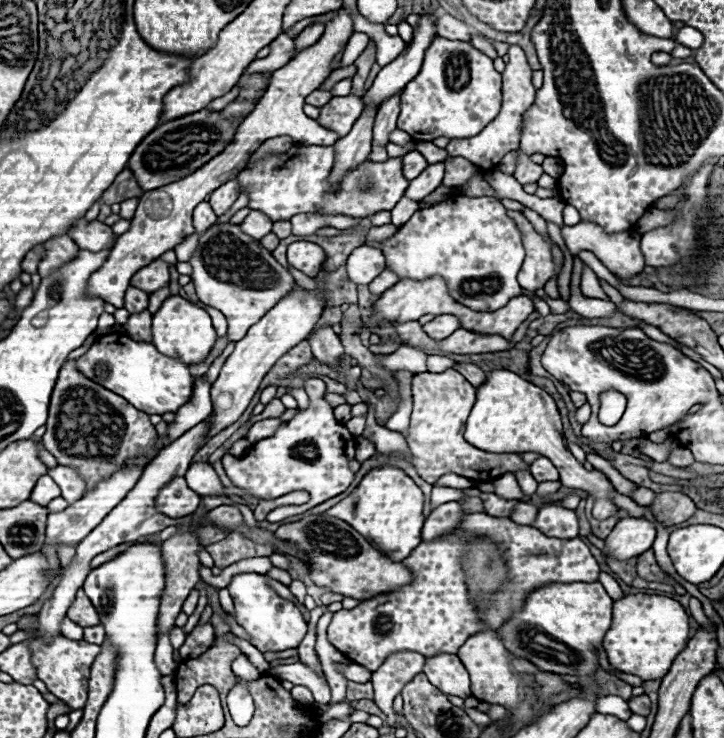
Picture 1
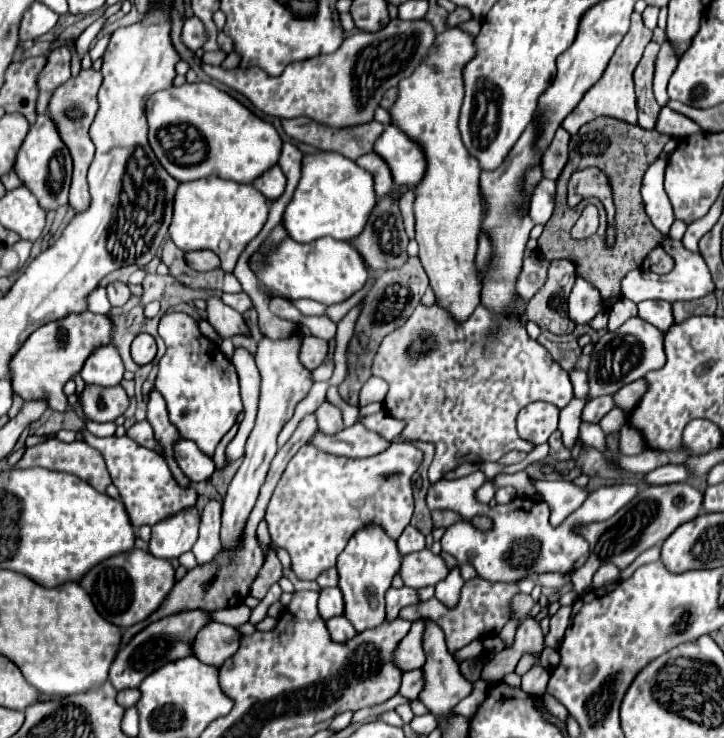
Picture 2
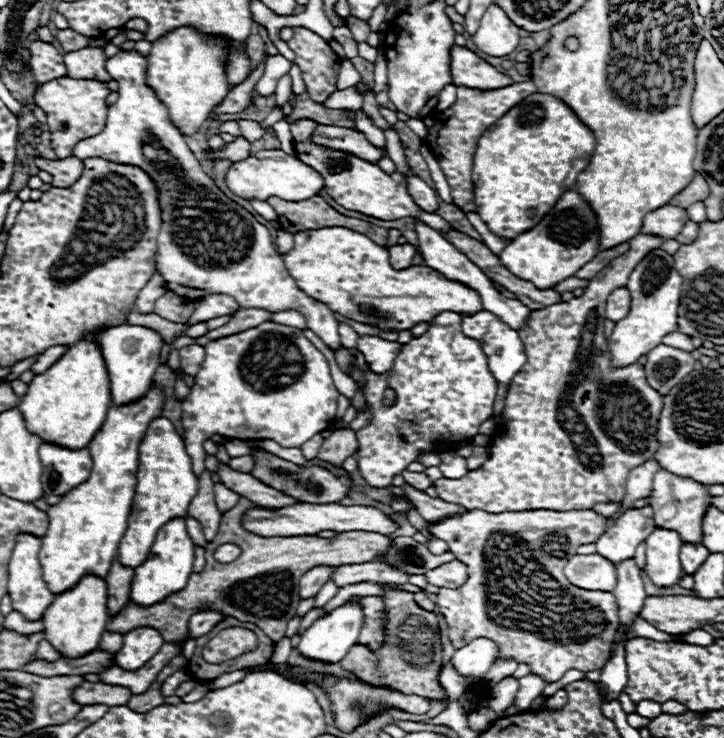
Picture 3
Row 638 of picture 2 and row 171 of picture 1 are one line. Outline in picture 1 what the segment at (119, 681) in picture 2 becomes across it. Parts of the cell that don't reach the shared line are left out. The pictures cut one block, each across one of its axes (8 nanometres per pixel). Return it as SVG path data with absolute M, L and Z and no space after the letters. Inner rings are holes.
M206 108L200 112L188 114L188 116L182 116L182 118L170 120L170 122L164 122L158 128L154 128L136 146L136 150L132 152L132 156L128 160L128 168L132 170L140 190L144 190L144 192L172 184L180 178L186 178L200 166L204 166L210 158L220 154L232 142L232 136L240 122L242 120L230 124L228 120L220 118L218 112L210 112Z

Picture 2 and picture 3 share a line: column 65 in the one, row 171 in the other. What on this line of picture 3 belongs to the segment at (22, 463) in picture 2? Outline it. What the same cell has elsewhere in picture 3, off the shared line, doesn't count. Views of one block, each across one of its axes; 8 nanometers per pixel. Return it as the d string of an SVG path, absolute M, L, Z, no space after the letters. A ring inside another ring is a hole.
M514 82L512 86L506 86L504 90L468 90L458 88L456 102L444 110L434 114L434 126L430 130L430 136L426 138L426 144L430 146L434 158L438 160L450 188L452 188L452 202L462 208L464 212L474 212L474 184L472 184L472 160L478 146L478 138L486 128L490 128L500 116L504 116L510 108L520 104L526 96L536 94L534 82Z

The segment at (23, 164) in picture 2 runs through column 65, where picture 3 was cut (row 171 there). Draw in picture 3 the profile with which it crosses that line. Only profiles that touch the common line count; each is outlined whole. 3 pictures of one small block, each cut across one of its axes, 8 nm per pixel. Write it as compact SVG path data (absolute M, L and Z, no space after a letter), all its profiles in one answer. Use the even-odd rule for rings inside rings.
M120 50L116 56L106 60L106 70L120 84L118 88L118 100L109 107L108 118L104 130L96 138L86 138L84 142L78 142L72 156L76 158L104 158L108 162L118 164L130 164L142 168L150 178L156 182L158 188L158 200L162 204L162 210L168 214L162 214L162 226L160 234L156 238L156 270L166 280L168 290L174 290L176 294L186 298L186 288L200 290L202 296L206 294L226 294L232 296L242 308L262 308L268 312L280 312L280 310L298 310L306 318L306 326L324 340L326 346L336 348L340 346L338 336L338 320L334 312L324 306L322 302L308 298L296 282L290 278L282 256L276 252L274 240L266 226L262 226L248 210L232 202L214 182L208 178L208 174L202 170L202 164L192 154L188 144L184 142L184 136L178 132L178 128L170 122L166 106L158 100L158 96L146 86L146 58L140 56L136 50L124 52Z

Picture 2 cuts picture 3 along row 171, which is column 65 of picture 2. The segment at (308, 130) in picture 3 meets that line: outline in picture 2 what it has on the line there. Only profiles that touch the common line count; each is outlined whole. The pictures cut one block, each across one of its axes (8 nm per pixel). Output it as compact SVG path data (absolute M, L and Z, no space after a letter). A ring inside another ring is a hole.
M88 310L80 314L64 316L62 320L48 322L42 328L34 330L24 340L16 356L10 358L10 376L12 376L14 394L18 394L24 400L48 398L52 410L64 412L68 406L68 398L62 392L64 382L70 380L76 372L80 372L84 360L98 344L106 344L110 330L112 330L112 324L108 316L92 314Z

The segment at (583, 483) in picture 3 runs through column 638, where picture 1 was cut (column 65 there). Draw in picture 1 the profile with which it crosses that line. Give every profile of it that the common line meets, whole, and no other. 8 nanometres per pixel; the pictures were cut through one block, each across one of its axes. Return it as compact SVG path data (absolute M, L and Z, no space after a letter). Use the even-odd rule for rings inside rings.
M62 234L62 238L50 238L50 242L44 242L42 246L46 246L46 254L38 264L40 276L48 276L52 270L70 262L78 254L78 246L66 234ZM74 360L62 366L52 392L46 434L42 436L42 444L58 460L58 464L72 466L74 470L80 472L80 476L86 480L86 490L92 490L100 480L118 472L126 460L136 458L140 454L150 454L154 450L154 442L156 442L156 430L148 414L142 414L142 410L136 410L134 406L130 406L122 396L88 380L84 374L76 370Z

